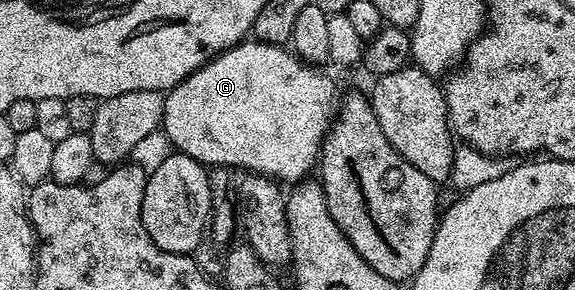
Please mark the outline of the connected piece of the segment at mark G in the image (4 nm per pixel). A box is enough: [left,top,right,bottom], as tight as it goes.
[161,38,336,186]

